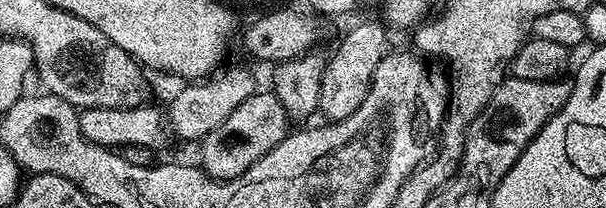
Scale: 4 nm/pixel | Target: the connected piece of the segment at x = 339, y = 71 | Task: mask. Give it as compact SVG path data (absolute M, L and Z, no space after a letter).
M355 25L339 41L335 50L330 50L325 75L321 75L321 95L318 112L324 113L328 122L344 121L365 103L365 95L369 95L369 87L373 79L373 71L377 71L377 63L387 56L386 28L378 29L375 25Z

